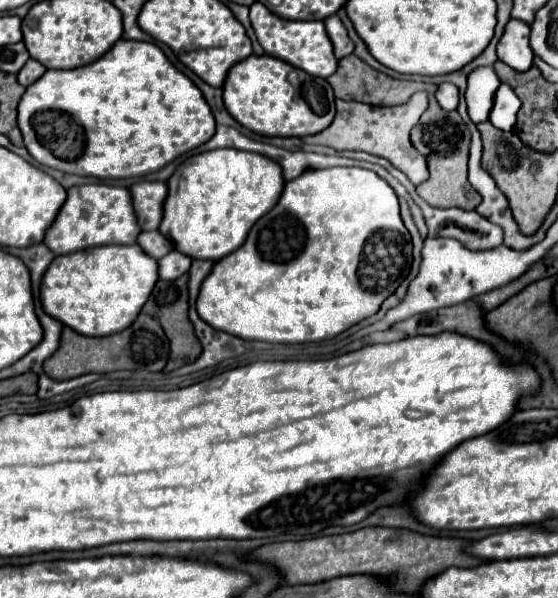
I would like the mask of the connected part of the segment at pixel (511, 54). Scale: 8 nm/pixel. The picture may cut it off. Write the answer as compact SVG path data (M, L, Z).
M511 19L497 43L497 57L515 71L527 71L533 65L533 51L529 47L529 25L521 19Z

